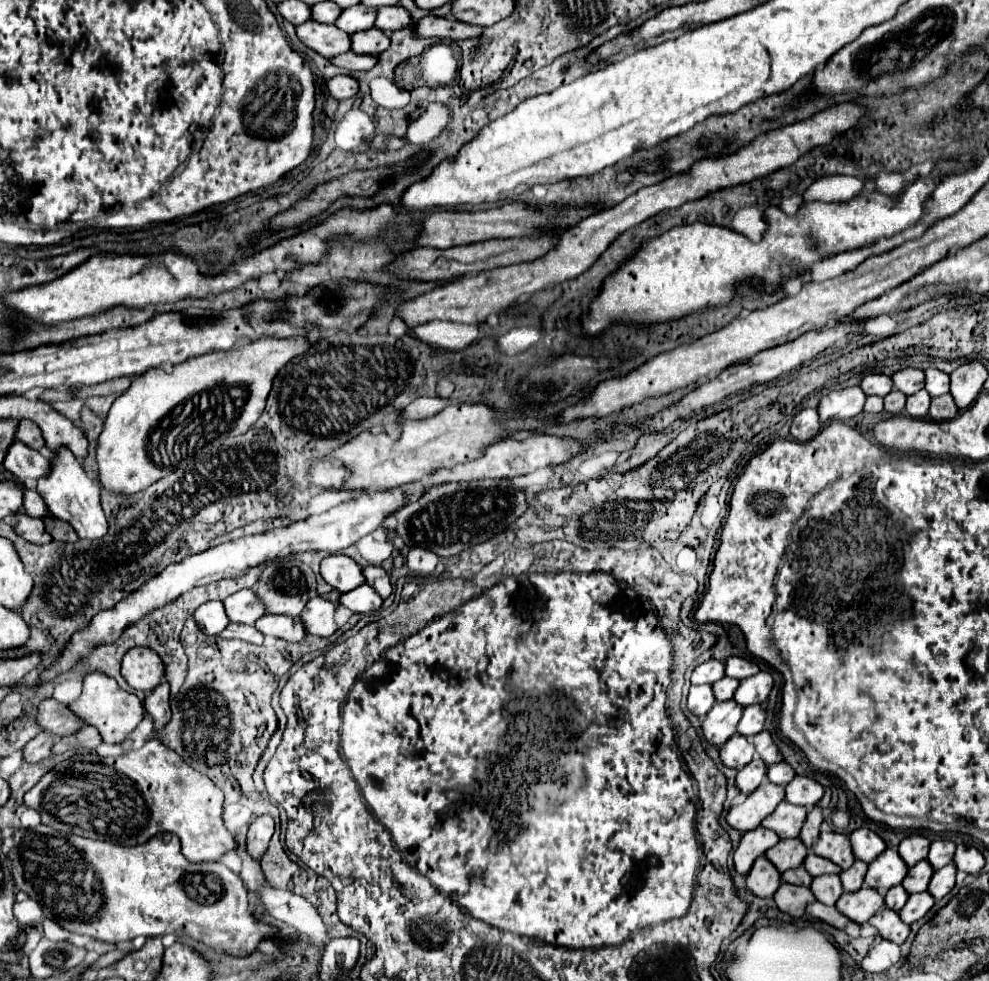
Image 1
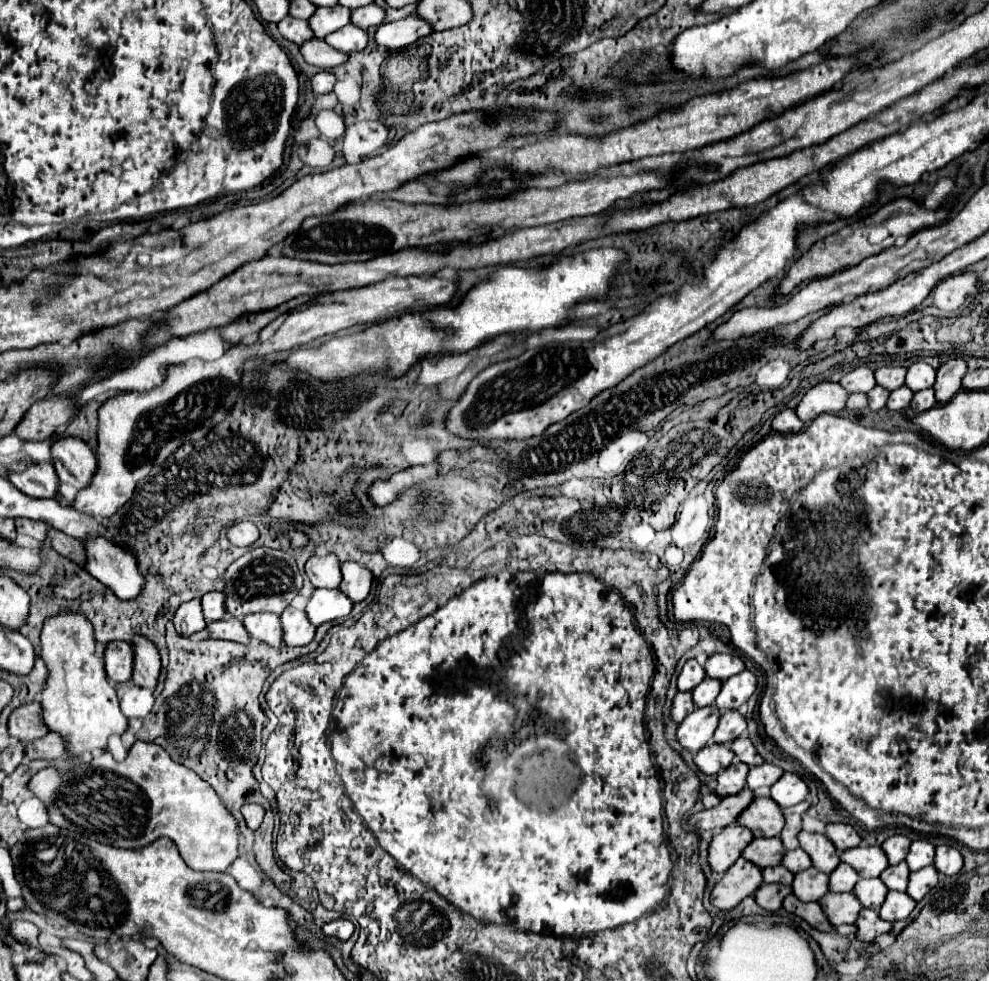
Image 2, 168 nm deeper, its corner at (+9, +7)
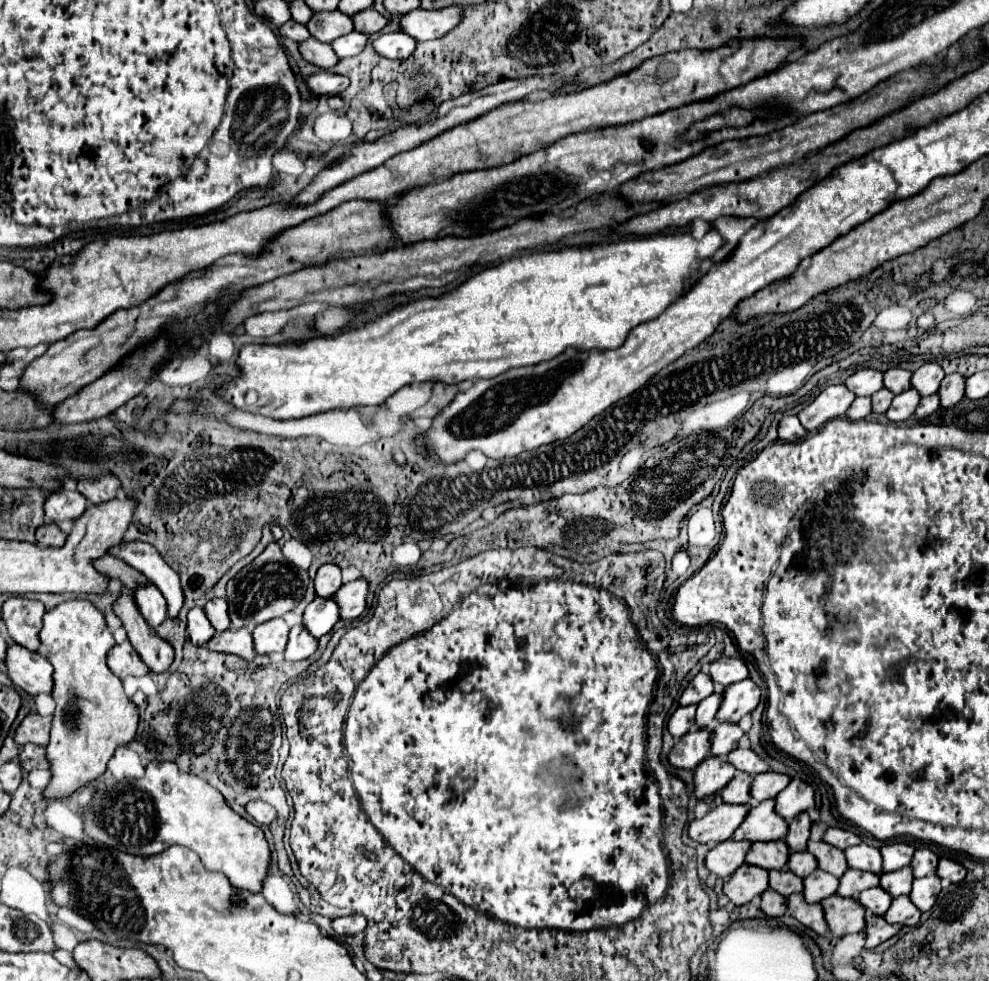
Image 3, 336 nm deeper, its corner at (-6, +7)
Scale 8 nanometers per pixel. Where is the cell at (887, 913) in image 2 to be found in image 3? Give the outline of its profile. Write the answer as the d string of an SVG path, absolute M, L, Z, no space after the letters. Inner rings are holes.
M898 896L892 900L892 906L884 914L884 918L890 924L904 924L904 926L918 926L920 910L914 906L914 902L908 896Z

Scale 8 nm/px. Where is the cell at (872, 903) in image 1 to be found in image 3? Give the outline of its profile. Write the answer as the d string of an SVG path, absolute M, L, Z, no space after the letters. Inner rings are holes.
M834 894L834 896L824 898L820 904L824 908L824 914L830 926L830 934L834 938L864 930L866 910L864 906L860 906L860 902L856 902L856 898L842 898Z

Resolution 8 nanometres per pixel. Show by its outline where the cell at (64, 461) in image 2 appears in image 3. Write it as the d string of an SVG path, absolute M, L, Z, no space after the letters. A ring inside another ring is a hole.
M110 470L98 478L78 478L78 492L84 494L90 504L116 498L118 488L120 488L120 480Z

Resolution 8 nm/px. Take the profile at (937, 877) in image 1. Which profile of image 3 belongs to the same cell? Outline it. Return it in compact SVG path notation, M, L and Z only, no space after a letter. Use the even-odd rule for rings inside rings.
M928 874L924 878L914 880L910 898L922 912L926 912L934 906L938 894L940 894L940 878L936 878L936 874Z

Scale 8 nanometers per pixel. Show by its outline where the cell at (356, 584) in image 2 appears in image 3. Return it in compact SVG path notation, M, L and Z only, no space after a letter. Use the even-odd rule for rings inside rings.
M358 578L348 584L344 584L336 594L334 600L340 606L342 620L354 620L364 614L366 610L366 598L368 598L368 580Z

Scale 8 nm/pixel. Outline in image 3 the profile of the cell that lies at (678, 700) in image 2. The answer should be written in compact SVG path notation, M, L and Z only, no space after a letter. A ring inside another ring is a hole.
M678 706L668 720L670 734L676 738L684 736L688 730L694 728L694 716L696 716L696 706Z

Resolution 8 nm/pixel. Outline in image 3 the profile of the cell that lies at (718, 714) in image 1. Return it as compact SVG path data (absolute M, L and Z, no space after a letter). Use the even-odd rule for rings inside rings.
M690 730L684 734L678 744L674 744L668 760L676 768L696 768L708 754L712 746L710 730Z

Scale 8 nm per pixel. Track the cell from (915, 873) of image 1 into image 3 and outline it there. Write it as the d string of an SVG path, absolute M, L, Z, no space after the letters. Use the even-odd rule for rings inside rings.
M900 868L896 872L888 872L888 874L882 874L880 876L880 886L890 892L894 898L900 896L900 894L910 894L912 890L912 868Z

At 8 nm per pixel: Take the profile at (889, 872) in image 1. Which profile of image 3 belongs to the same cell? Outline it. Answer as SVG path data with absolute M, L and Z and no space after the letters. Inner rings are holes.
M858 844L848 850L844 850L848 866L858 870L870 870L874 874L882 874L882 854L878 848L872 848L868 844Z

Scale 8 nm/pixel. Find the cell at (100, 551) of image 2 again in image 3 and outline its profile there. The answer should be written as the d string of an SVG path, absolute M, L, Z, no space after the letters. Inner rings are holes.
M152 584L140 586L140 588L136 588L132 592L132 596L136 600L136 606L138 606L140 614L148 622L148 626L156 628L158 624L164 622L164 618L166 618L166 602L164 602L164 596L160 594L160 590L156 590L156 586L152 586Z

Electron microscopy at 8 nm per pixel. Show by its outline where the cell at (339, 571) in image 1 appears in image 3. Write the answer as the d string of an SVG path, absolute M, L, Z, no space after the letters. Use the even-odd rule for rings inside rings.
M336 564L320 566L316 572L316 578L314 578L314 586L316 586L318 596L332 598L332 594L336 594L336 590L342 586L340 566L336 566Z

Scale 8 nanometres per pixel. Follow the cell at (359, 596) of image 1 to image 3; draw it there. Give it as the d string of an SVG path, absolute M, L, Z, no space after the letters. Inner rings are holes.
M316 596L304 612L304 624L316 638L328 634L338 620L340 620L340 606L336 606L332 598Z

